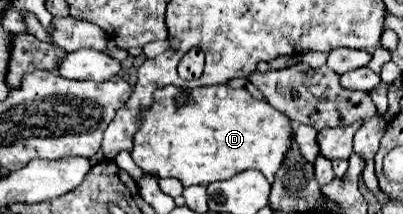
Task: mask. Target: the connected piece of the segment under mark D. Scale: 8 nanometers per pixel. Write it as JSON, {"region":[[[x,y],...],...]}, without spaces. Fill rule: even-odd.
{"region":[[[166,85],[164,89],[156,89],[154,105],[144,113],[144,123],[134,135],[132,159],[146,173],[154,173],[158,177],[176,177],[184,187],[230,179],[246,169],[256,169],[264,173],[268,183],[274,183],[274,175],[284,163],[294,139],[296,133],[292,129],[290,117],[268,105],[268,101],[254,99],[244,87],[234,89],[230,85],[212,85],[182,89],[176,85]]]}

